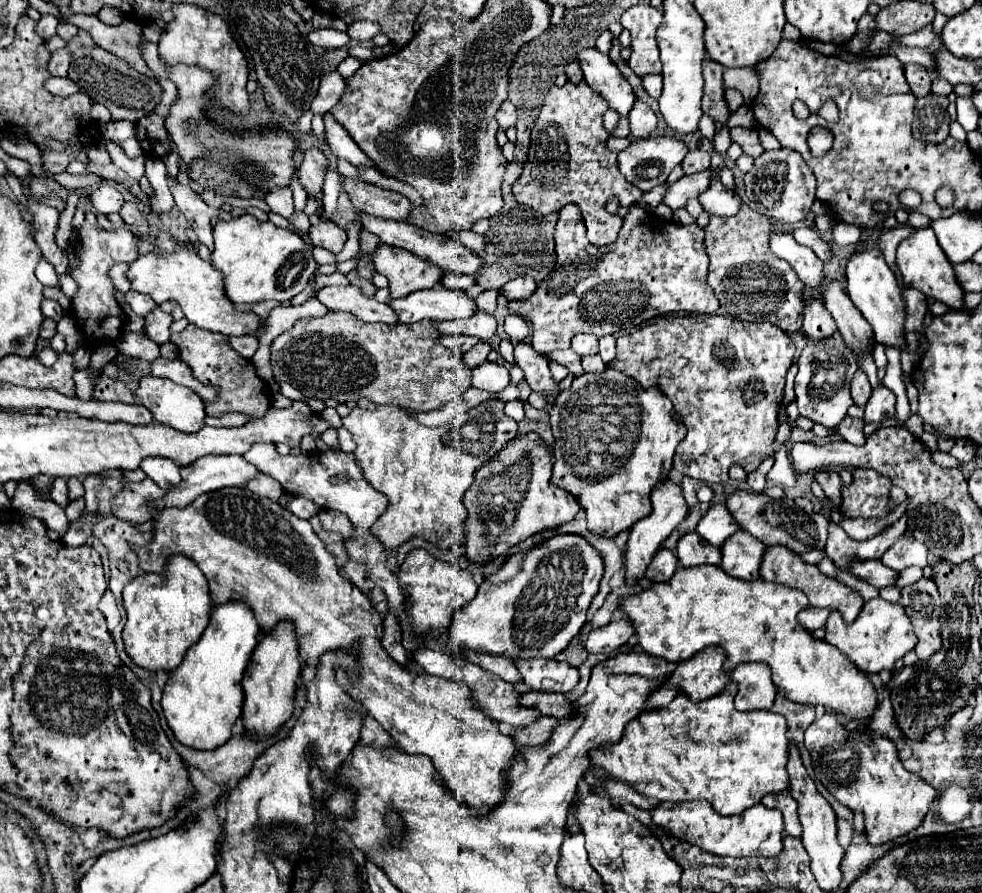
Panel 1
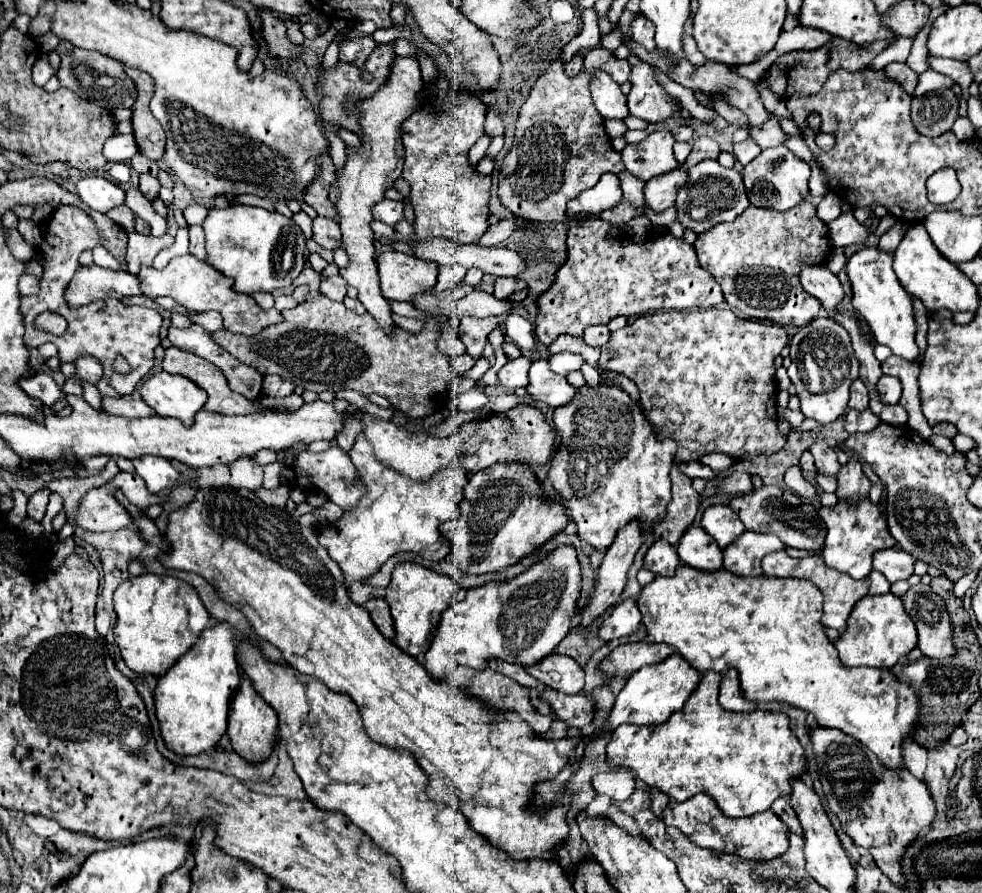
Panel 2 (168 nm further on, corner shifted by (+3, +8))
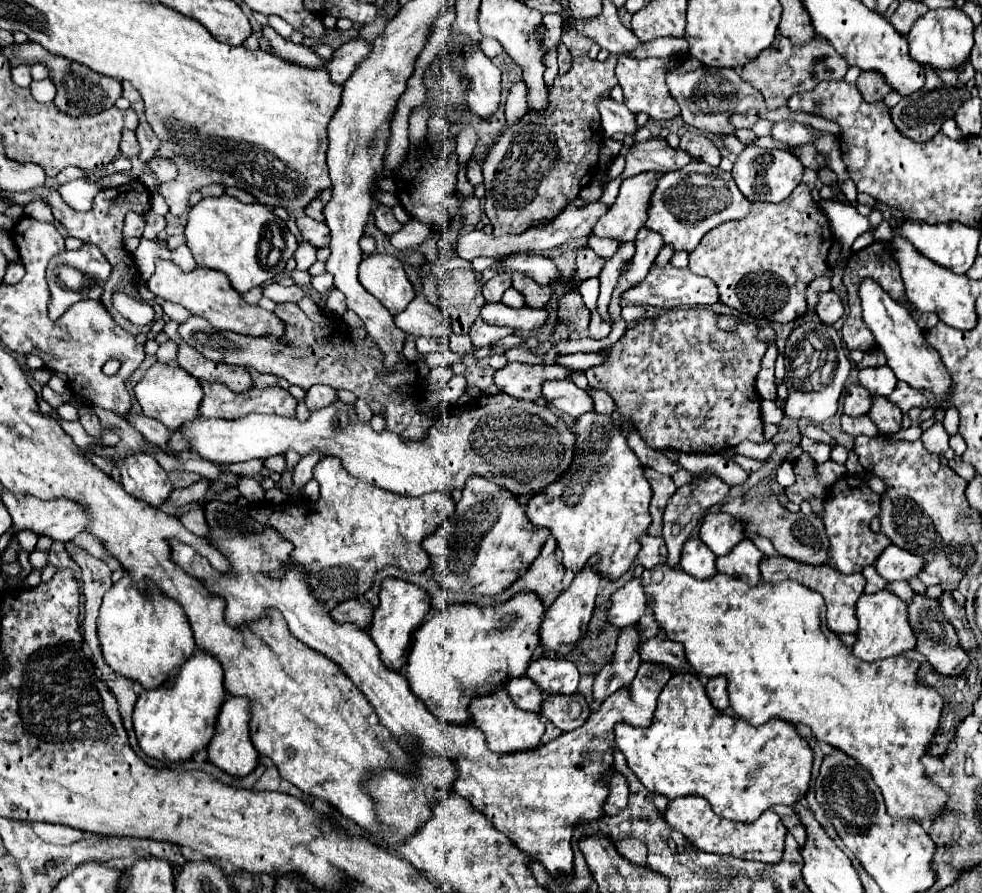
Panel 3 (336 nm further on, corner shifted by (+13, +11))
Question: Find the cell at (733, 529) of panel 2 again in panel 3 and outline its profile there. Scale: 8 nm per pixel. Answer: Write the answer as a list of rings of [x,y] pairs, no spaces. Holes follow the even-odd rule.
[[[727,513],[705,515],[705,519],[701,523],[699,537],[717,557],[731,553],[731,549],[745,539],[741,521]]]

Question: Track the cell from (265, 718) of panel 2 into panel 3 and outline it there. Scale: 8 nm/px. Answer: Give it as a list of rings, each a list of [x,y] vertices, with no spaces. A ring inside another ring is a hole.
[[[227,697],[225,705],[221,707],[221,713],[217,717],[217,729],[213,739],[207,745],[207,757],[209,761],[219,767],[221,771],[233,775],[233,777],[245,777],[257,767],[259,753],[251,743],[249,737],[249,703],[241,697]]]

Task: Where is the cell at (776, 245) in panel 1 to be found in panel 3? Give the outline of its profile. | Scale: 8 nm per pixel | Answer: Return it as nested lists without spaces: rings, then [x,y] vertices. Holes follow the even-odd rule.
[[[827,291],[827,293],[821,293],[819,295],[819,303],[817,303],[817,313],[819,313],[819,319],[827,325],[833,325],[835,321],[839,321],[845,313],[843,309],[843,303],[841,299],[837,297],[837,293],[833,291]]]

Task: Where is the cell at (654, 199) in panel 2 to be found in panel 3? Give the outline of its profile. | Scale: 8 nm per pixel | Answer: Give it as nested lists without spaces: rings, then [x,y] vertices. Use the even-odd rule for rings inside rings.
[[[649,171],[625,179],[617,201],[609,213],[599,217],[591,233],[617,239],[619,243],[635,243],[637,231],[645,223],[645,203],[649,201],[649,193],[653,193],[653,185],[657,185],[657,177],[661,177],[661,173]]]

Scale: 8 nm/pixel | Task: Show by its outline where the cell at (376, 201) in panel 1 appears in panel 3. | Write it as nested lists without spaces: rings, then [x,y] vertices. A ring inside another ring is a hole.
[[[379,205],[379,207],[375,209],[373,217],[375,217],[375,223],[377,223],[379,231],[385,233],[387,237],[391,237],[393,233],[397,233],[397,231],[401,229],[401,223],[393,217],[391,207],[387,207],[387,205]]]

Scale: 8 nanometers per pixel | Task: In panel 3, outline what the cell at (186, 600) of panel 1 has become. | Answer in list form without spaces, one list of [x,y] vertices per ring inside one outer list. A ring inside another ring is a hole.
[[[123,575],[105,593],[97,617],[97,635],[105,663],[115,673],[141,683],[145,689],[157,689],[169,677],[177,675],[185,659],[195,651],[193,633],[181,605],[157,593],[155,585],[153,591],[141,593],[129,575]]]

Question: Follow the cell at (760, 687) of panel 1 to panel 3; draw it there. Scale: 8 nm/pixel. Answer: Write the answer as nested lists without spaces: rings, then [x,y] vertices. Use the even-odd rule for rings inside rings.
[[[713,677],[713,679],[709,679],[707,685],[705,685],[705,689],[707,689],[707,695],[709,695],[709,699],[711,699],[711,703],[713,703],[715,709],[725,711],[729,707],[725,677]]]

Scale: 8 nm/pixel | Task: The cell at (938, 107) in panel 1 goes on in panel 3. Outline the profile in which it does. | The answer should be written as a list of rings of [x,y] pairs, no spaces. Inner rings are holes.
[[[929,71],[925,85],[917,93],[903,97],[889,113],[901,135],[905,135],[913,141],[929,141],[933,135],[937,135],[941,131],[941,125],[945,119],[955,117],[959,105],[961,105],[961,99],[959,99],[957,89],[953,85],[943,83],[935,71]]]

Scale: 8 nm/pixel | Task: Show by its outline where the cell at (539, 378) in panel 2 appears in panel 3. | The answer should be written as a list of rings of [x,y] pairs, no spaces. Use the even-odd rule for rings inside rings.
[[[547,381],[543,387],[543,397],[561,413],[567,413],[575,419],[593,409],[591,395],[571,381]]]

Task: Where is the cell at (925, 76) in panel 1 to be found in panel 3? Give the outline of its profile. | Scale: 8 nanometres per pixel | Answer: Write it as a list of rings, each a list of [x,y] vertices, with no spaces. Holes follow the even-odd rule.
[[[861,73],[857,79],[857,89],[867,103],[877,103],[891,91],[889,85],[877,77],[877,73]]]

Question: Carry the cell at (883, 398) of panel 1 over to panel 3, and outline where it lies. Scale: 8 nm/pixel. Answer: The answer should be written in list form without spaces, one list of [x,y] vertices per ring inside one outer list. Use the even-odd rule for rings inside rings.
[[[887,365],[869,367],[859,371],[859,385],[875,397],[887,397],[895,389],[897,377],[893,377],[893,371]]]

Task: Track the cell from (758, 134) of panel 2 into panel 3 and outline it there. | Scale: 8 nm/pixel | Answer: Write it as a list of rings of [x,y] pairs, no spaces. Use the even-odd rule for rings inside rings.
[[[781,121],[781,123],[773,125],[773,139],[789,143],[789,145],[813,143],[817,137],[819,137],[819,133],[815,133],[813,129],[809,129],[807,125],[801,125],[801,123]]]

